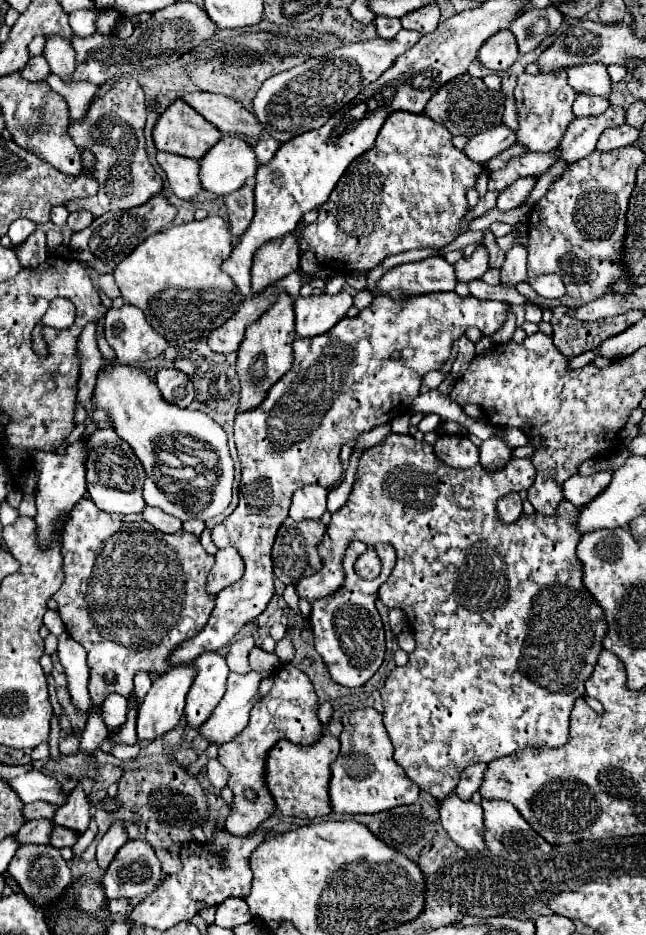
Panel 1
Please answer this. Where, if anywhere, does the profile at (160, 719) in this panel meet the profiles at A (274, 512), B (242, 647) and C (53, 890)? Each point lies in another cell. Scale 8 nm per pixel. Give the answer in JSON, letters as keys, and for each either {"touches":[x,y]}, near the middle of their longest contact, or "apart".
{"A":{"touches":[178,665]},"B":"apart","C":"apart"}

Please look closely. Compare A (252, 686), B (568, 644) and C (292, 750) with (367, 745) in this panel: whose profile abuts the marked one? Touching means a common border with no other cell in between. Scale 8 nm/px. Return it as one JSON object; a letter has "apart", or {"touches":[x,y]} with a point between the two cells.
{"A":"apart","B":{"touches":[393,757]},"C":{"touches":[330,774]}}

